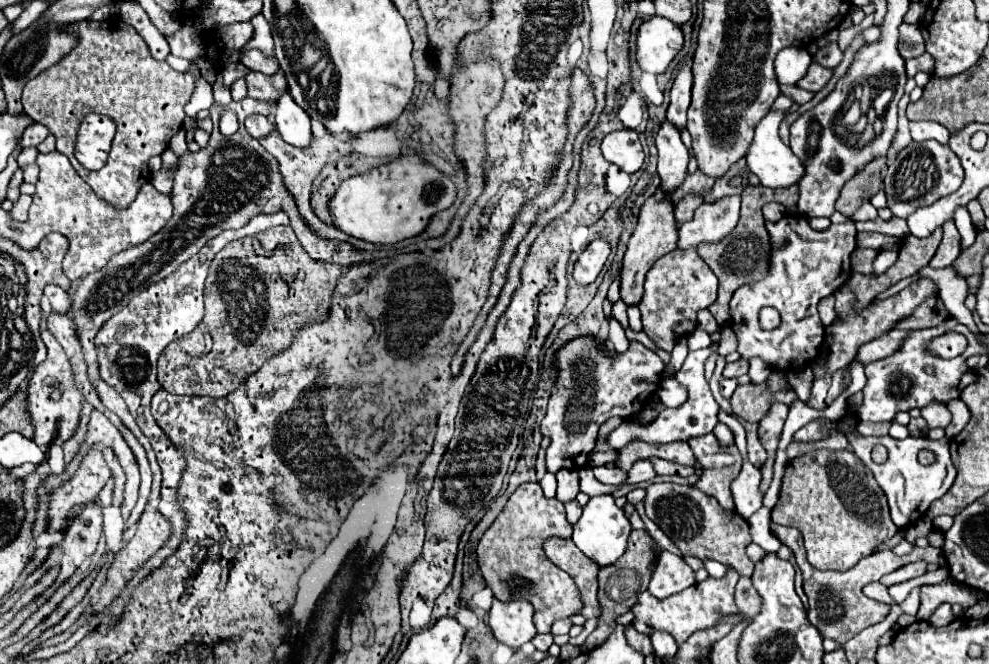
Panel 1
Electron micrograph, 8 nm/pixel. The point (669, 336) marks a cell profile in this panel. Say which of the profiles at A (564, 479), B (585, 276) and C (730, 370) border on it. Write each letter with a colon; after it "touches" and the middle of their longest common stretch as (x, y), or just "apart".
A: apart
B: apart
C: apart

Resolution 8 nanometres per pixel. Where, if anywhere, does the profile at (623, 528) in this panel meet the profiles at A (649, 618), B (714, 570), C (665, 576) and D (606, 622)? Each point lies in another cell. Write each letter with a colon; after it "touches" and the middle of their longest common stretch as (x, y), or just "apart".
A: apart
B: apart
C: apart
D: touches (622, 554)

